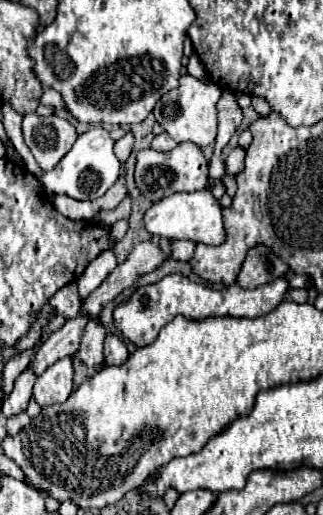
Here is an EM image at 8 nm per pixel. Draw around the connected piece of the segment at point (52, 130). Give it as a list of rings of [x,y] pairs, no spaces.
[[[29,113],[23,119],[23,137],[39,167],[51,171],[69,153],[77,133],[65,119],[55,115],[37,117],[35,113]]]

